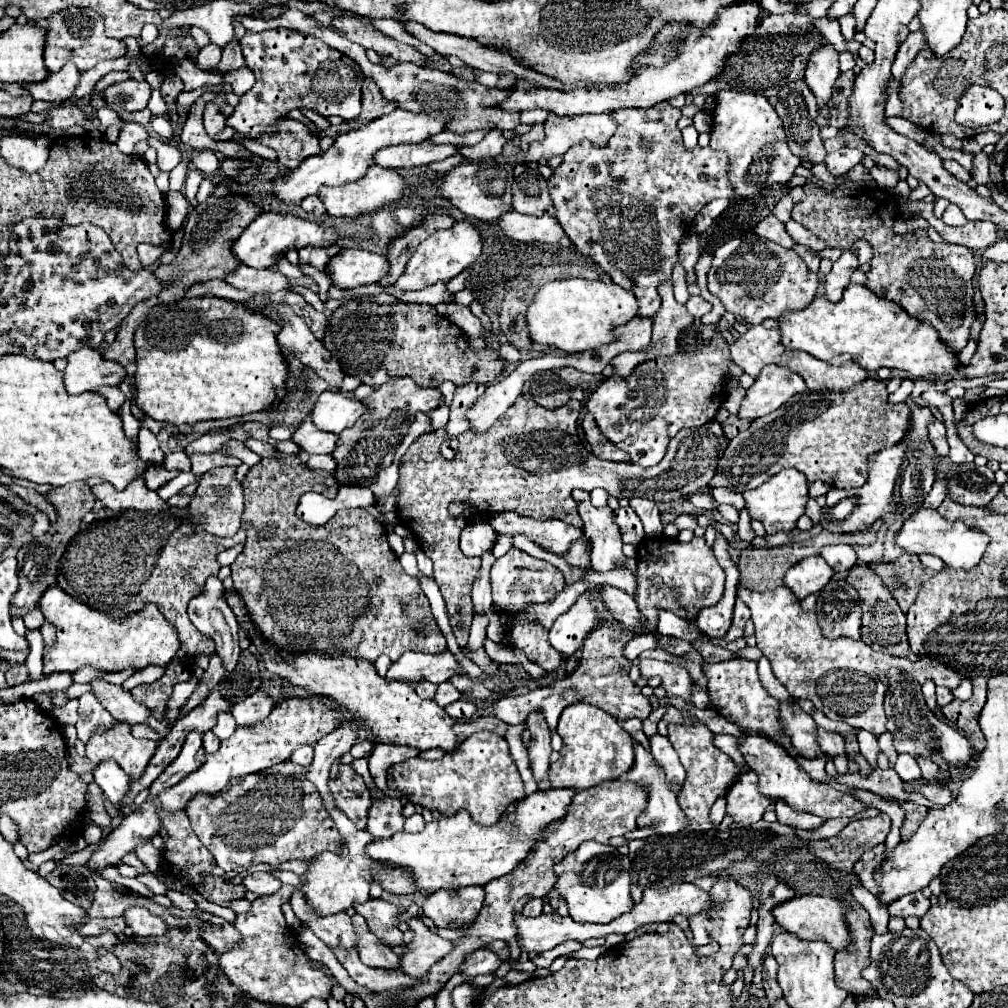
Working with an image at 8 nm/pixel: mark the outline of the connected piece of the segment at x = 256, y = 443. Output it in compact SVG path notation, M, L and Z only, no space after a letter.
M247 438L247 440L245 440L245 446L247 446L249 450L253 450L255 454L259 454L261 458L275 458L275 456L279 454L279 450L277 450L273 444L261 442L261 440L255 440L255 438Z

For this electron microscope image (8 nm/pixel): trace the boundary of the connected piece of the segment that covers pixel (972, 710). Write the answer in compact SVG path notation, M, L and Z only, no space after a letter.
M975 678L973 696L967 702L953 700L941 708L941 712L949 720L949 724L955 724L969 738L975 738L973 746L977 752L983 750L983 732L979 728L979 712L983 710L985 700L987 700L987 678Z

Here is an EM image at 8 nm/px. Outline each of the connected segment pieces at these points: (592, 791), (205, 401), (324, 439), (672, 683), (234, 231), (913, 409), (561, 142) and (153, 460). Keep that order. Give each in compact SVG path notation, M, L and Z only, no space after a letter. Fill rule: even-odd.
M621 778L577 792L573 796L573 802L569 804L565 816L559 820L553 820L547 828L547 838L543 842L535 844L535 854L531 856L531 860L525 866L517 866L507 878L503 876L485 886L485 906L481 908L479 916L473 920L471 932L455 942L455 950L449 954L449 958L439 962L439 966L435 966L435 970L431 970L431 974L427 974L427 978L421 980L421 986L413 986L413 988L401 992L397 996L399 1004L413 1006L417 1000L437 994L445 986L443 978L451 978L455 974L455 970L459 968L459 962L463 962L463 958L471 950L477 950L483 944L493 942L493 940L505 940L509 944L511 938L515 938L515 924L513 924L515 910L521 912L521 908L525 906L525 902L529 898L533 898L533 896L543 898L543 894L547 894L547 890L551 890L553 882L557 880L553 866L559 864L569 852L577 850L581 842L593 840L599 844L609 844L611 838L633 832L637 828L637 816L647 806L647 798L649 798L649 792L645 786L635 784L631 780L623 782Z
M211 294L201 298L181 298L173 304L153 306L147 318L135 332L137 372L135 390L139 410L167 424L195 424L201 420L239 418L251 412L275 408L285 396L287 364L275 342L275 322L271 318L259 318L259 314L247 314L243 306L233 300L215 298Z
M305 420L291 436L291 440L309 454L331 454L337 442L337 434L319 430L311 420Z
M641 660L639 670L643 678L661 678L661 686L665 688L667 698L683 698L689 706L693 696L693 678L689 672L673 662L659 662L659 660Z
M223 178L213 194L189 212L183 226L183 240L177 258L171 264L159 264L155 268L157 278L175 278L177 270L183 270L187 274L187 284L193 284L213 278L225 280L227 274L235 272L241 262L235 258L235 254L231 254L231 246L239 238L239 234L253 222L253 218L261 214L261 208L251 200L251 196L231 188L237 186L235 182L237 180L233 178Z
M907 402L909 406L909 430L905 432L903 440L895 446L883 448L869 456L869 480L855 490L835 490L831 488L827 492L827 504L821 514L821 524L825 530L831 532L855 532L869 528L875 520L879 520L885 514L901 512L905 516L917 512L923 506L925 496L931 492L935 482L935 466L937 466L937 454L933 448L933 442L929 440L929 424L935 422L935 416L931 408ZM845 498L855 498L853 510L847 518L835 520L831 516L831 510L835 504L839 504Z
M549 114L547 122L545 122L545 140L543 142L533 142L531 150L519 152L517 160L521 162L537 162L541 158L553 158L553 156L563 156L571 146L581 144L583 140L589 140L595 146L607 146L607 142L611 140L611 136L617 130L617 122L609 116L609 114L581 114L581 116L557 116L557 114Z
M141 428L141 432L139 432L139 448L137 448L137 454L141 456L143 462L149 462L151 466L159 466L165 460L165 454L161 452L157 438L147 428Z

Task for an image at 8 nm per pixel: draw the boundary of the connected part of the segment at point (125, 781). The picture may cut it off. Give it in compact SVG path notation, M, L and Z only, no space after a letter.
M103 762L93 770L95 782L103 790L103 794L111 800L113 806L119 806L129 792L131 778L119 768L117 762Z

